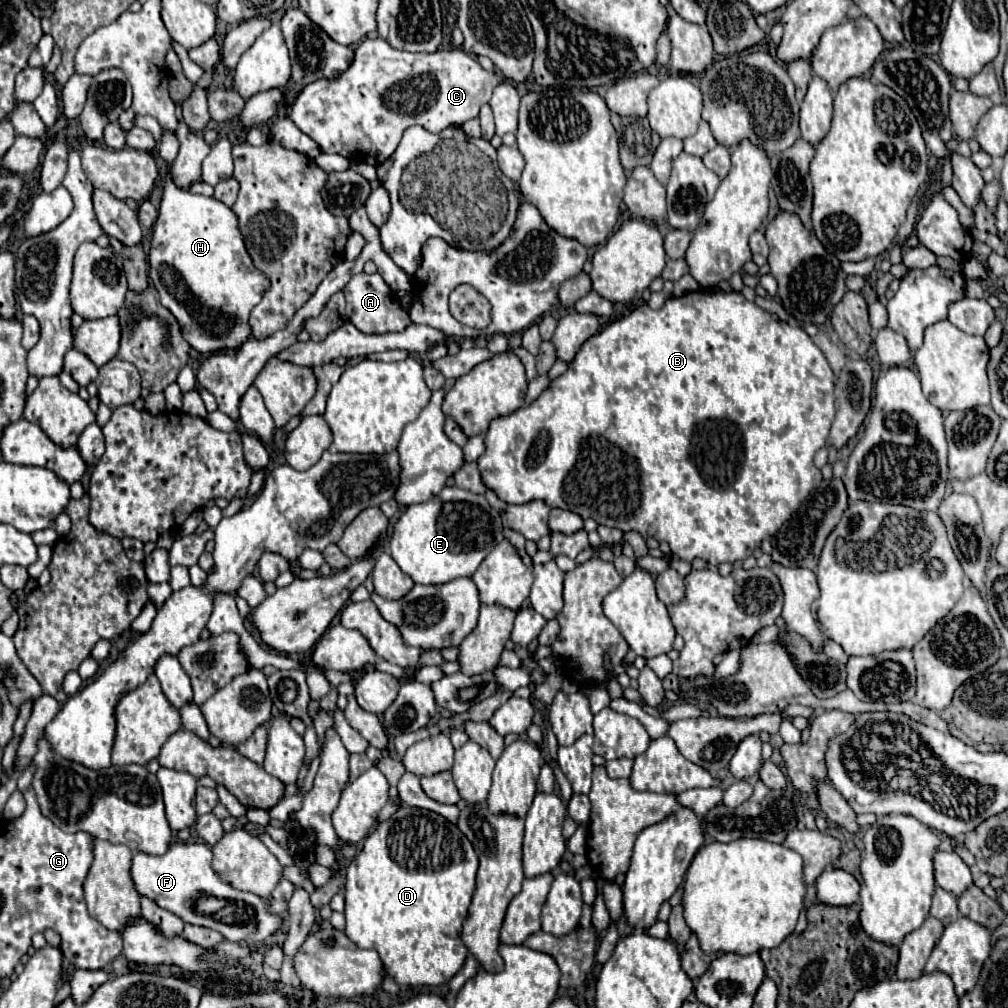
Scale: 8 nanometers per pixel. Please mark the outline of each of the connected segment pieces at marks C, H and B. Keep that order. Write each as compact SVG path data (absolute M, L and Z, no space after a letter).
M384 38L362 40L356 48L356 56L346 72L336 80L318 78L310 86L304 86L290 106L292 122L308 134L326 154L340 154L352 162L366 162L380 166L396 150L402 132L410 126L422 126L428 132L442 132L446 126L462 126L478 116L480 108L490 102L492 90L506 82L502 74L486 72L468 52L462 48L440 48L432 54L404 52L392 48Z
M166 180L164 194L160 202L160 214L152 228L150 244L150 278L160 292L160 302L176 316L182 336L198 354L212 354L218 350L234 350L248 342L250 334L250 312L262 300L262 294L268 290L270 280L254 264L244 246L242 234L238 230L238 218L216 198L202 194L192 194L188 190L176 188L172 180Z
M700 290L688 292L680 298L668 298L660 310L640 306L632 310L630 316L610 322L602 332L586 340L570 362L570 368L562 376L554 378L530 406L490 422L484 434L486 452L476 460L476 464L486 488L494 490L504 502L544 500L548 506L576 512L584 520L594 518L598 524L606 524L622 532L636 530L642 538L666 540L672 554L680 560L692 562L694 558L702 558L710 566L718 566L722 562L748 558L764 538L772 538L776 534L782 522L786 522L792 512L798 510L800 502L818 486L822 476L814 466L814 454L826 444L834 414L834 372L822 350L802 328L772 320L766 310L748 302L740 292L724 294Z

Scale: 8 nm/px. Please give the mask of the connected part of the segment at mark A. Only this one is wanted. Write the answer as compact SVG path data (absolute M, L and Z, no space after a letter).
M356 274L344 286L346 296L346 316L348 320L366 334L386 334L386 332L402 332L410 324L408 312L402 308L398 296L390 290L384 278L376 274Z

